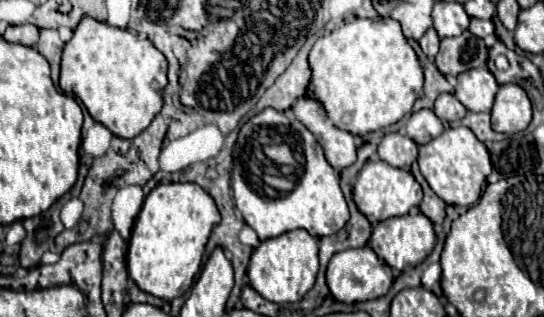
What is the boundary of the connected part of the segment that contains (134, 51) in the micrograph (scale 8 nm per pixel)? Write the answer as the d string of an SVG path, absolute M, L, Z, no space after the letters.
M84 18L74 30L72 40L64 46L60 88L64 94L80 98L88 114L96 122L104 124L114 136L128 140L138 136L142 130L146 130L148 124L154 120L154 116L162 110L162 94L168 84L166 66L168 64L164 54L150 40L140 40L132 30L120 30L120 28L112 28L110 24Z

